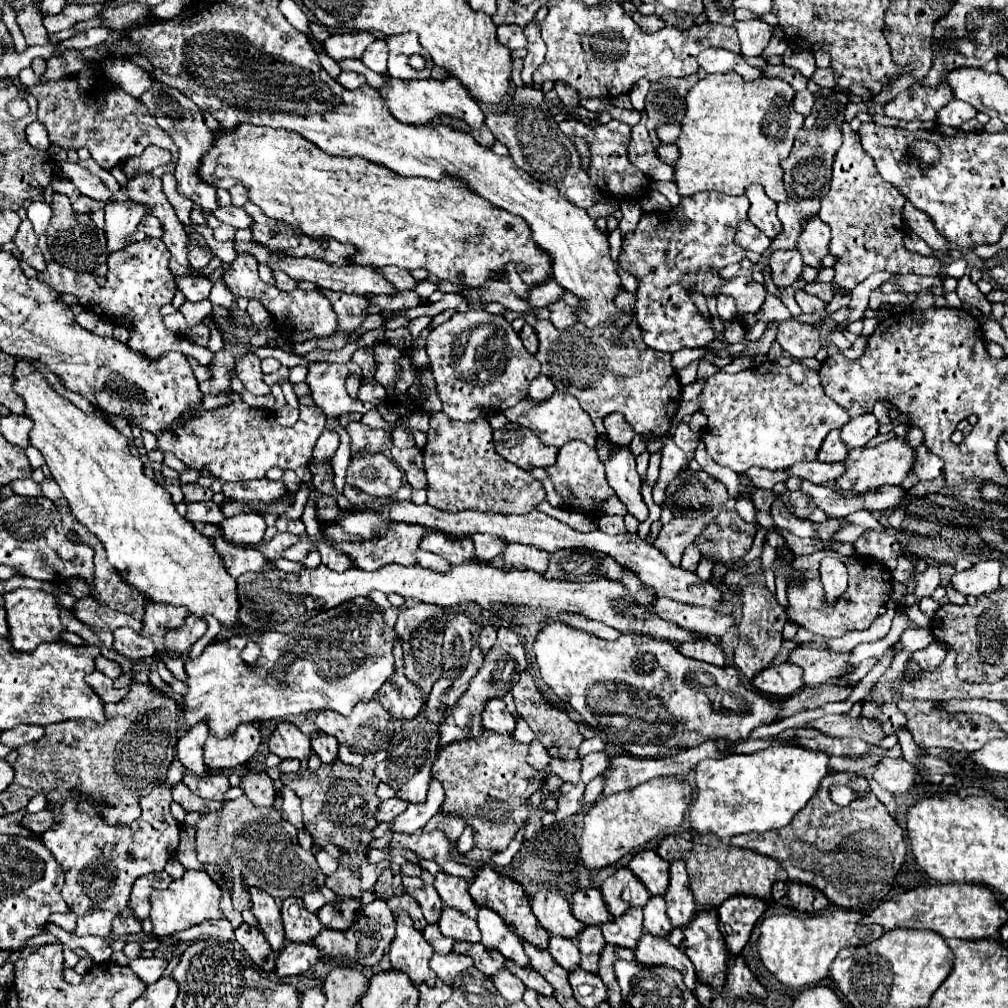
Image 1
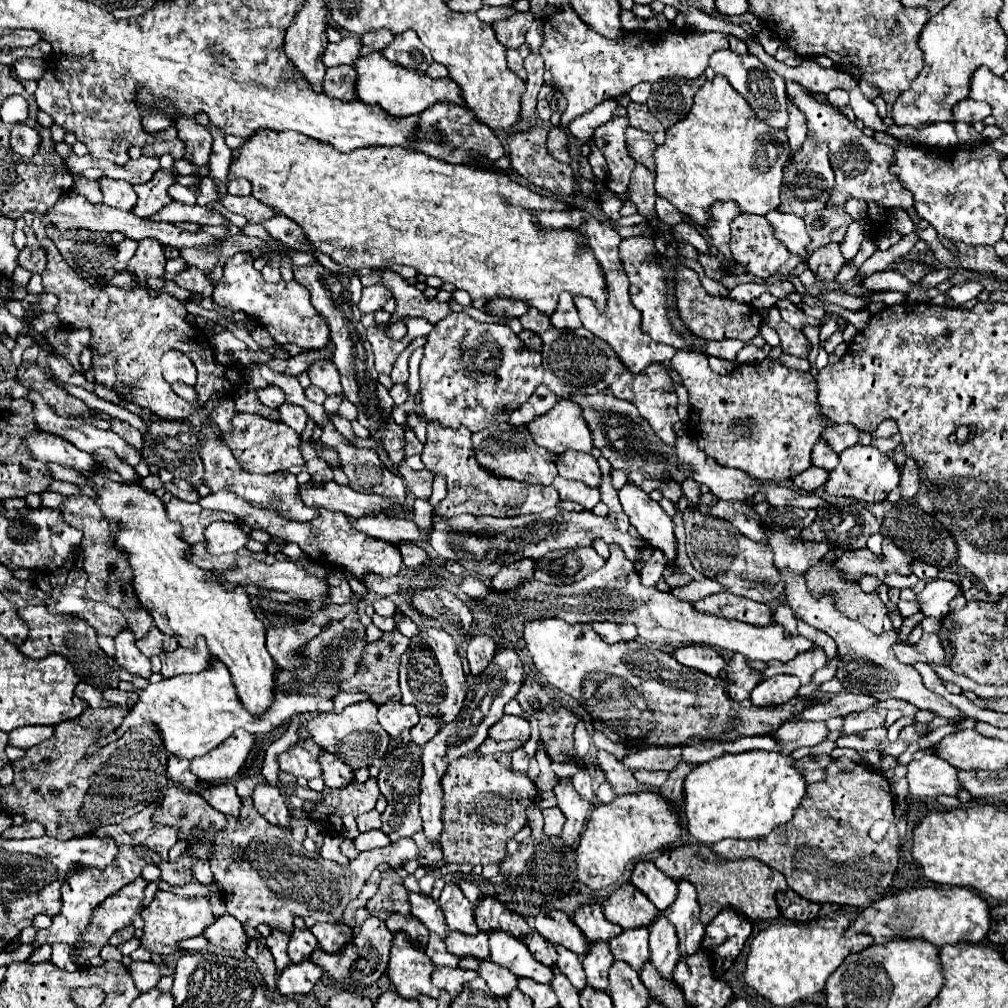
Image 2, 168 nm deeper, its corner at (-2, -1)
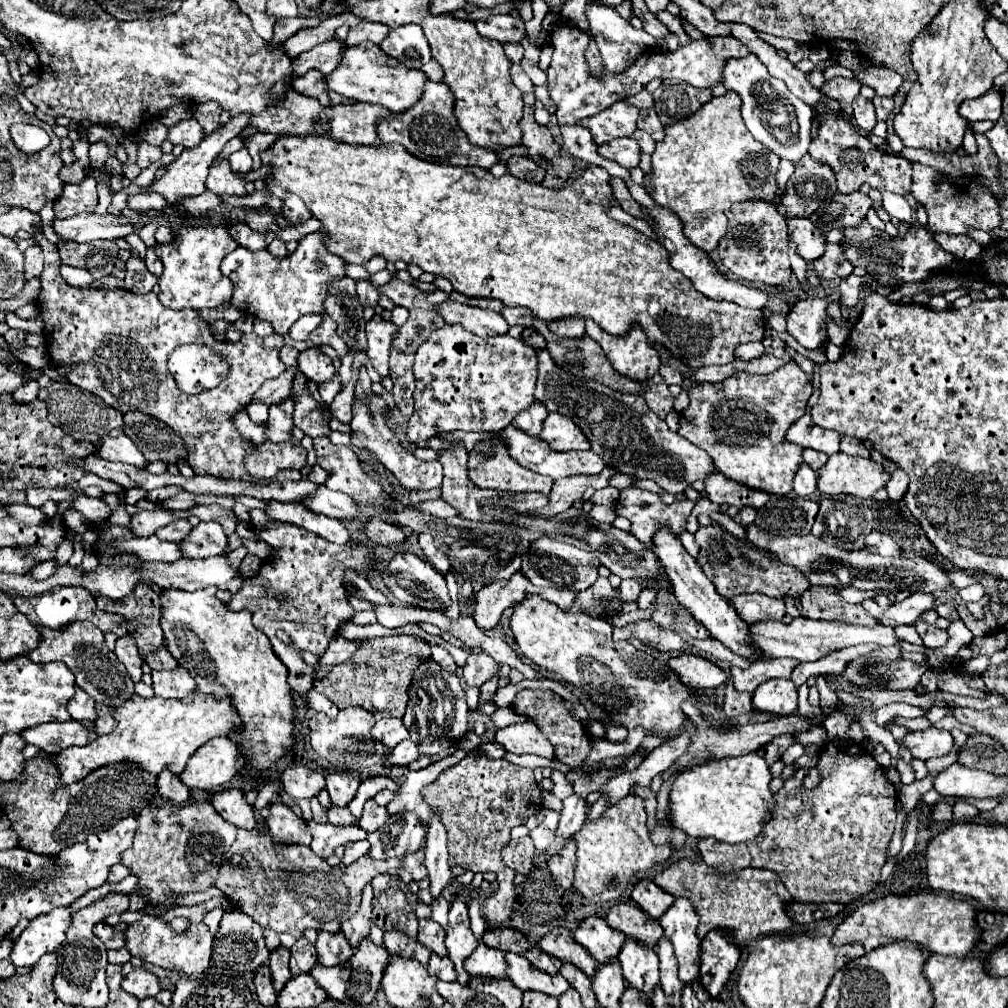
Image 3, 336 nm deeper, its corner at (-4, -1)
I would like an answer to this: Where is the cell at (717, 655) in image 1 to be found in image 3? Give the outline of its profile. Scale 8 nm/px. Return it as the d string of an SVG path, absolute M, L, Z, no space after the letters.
M680 654L668 660L668 666L680 674L680 680L692 690L716 688L726 682L726 672L714 662L696 654Z

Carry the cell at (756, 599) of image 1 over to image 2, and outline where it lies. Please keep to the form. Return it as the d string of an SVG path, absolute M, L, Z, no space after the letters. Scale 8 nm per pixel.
M734 654L726 670L726 692L730 700L734 702L748 700L750 692L754 690L758 682L760 682L758 672L746 664L746 658L742 654Z

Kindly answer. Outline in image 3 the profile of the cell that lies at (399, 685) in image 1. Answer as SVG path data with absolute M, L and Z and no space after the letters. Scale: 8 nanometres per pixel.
M384 718L384 720L380 720L380 722L374 724L372 736L374 736L376 740L380 740L384 746L394 748L394 746L400 744L402 740L410 738L410 732L408 732L408 728L404 726L402 718Z

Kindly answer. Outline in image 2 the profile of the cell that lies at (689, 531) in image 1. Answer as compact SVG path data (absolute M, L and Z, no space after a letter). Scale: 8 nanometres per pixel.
M654 550L654 554L646 562L646 566L640 570L640 582L644 586L656 586L658 580L662 578L662 570L664 568L666 568L666 560L662 558L662 552Z

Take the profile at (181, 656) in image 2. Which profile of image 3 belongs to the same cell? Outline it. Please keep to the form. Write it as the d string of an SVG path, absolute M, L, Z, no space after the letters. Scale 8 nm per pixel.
M176 666L176 670L152 670L152 680L154 694L160 698L184 698L196 690L196 680L182 666Z

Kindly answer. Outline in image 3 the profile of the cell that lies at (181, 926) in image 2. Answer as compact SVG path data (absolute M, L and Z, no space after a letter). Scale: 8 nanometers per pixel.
M144 916L138 924L134 922L124 934L126 934L128 952L132 956L142 956L150 964L156 964L168 970L178 970L186 976L198 976L210 964L214 936L210 934L204 922L198 922L198 924L188 922L188 928L184 932L174 932L170 928L170 922L164 920L162 916Z

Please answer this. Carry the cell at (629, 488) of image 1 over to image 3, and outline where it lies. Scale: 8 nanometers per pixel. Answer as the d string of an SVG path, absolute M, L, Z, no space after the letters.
M668 526L660 528L654 538L652 538L652 552L660 558L670 582L672 582L672 588L674 588L674 594L676 594L676 600L698 620L702 622L704 626L708 626L708 630L712 632L712 636L716 640L720 640L724 646L728 646L732 652L748 658L748 660L756 660L754 652L748 648L748 624L744 620L738 618L736 610L732 610L732 606L716 592L714 584L704 576L704 572L700 570L700 566L696 564L696 560L686 552L686 548L682 546L680 538L672 534L672 530L668 530Z

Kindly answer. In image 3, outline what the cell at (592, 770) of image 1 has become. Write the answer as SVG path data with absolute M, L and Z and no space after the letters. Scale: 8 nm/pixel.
M572 794L564 800L564 808L562 808L562 818L560 818L560 826L558 826L558 836L556 840L548 846L546 850L546 858L550 858L554 852L558 852L562 848L562 842L566 838L570 838L572 834L576 834L576 830L582 828L586 816L588 816L588 808L590 804L580 798L578 794Z

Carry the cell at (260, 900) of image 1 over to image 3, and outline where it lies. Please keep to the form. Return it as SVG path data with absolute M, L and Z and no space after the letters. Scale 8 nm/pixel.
M280 946L276 950L270 952L270 970L272 970L272 984L274 990L280 992L282 986L292 978L290 968L288 968L288 960L290 960L290 950Z

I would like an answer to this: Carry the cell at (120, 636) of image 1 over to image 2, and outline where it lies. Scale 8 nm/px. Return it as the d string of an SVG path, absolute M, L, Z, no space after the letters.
M122 630L114 640L116 640L116 654L114 654L116 664L130 674L148 678L152 674L150 660L136 648L134 634L130 634L130 630Z

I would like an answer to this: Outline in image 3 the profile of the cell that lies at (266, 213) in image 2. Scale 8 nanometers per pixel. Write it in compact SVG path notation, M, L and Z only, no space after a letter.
M222 160L218 164L212 164L212 170L206 178L206 188L214 192L216 196L246 196L244 182L232 174L228 160Z

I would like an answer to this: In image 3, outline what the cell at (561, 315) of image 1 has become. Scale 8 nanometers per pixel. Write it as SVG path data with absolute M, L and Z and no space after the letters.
M564 318L558 322L548 322L548 328L564 338L578 338L584 334L584 320L582 318Z

